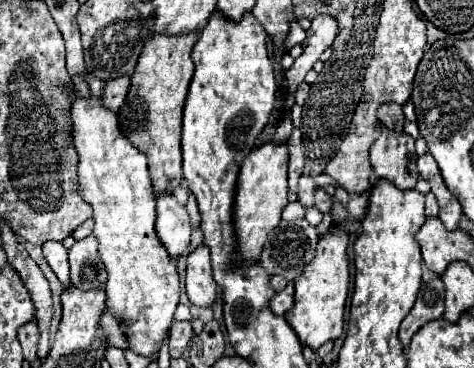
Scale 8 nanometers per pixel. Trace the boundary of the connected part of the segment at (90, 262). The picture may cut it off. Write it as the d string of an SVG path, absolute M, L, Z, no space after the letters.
M89 234L83 240L77 240L69 250L71 264L71 282L81 290L101 288L107 282L107 270L97 252L97 238Z

